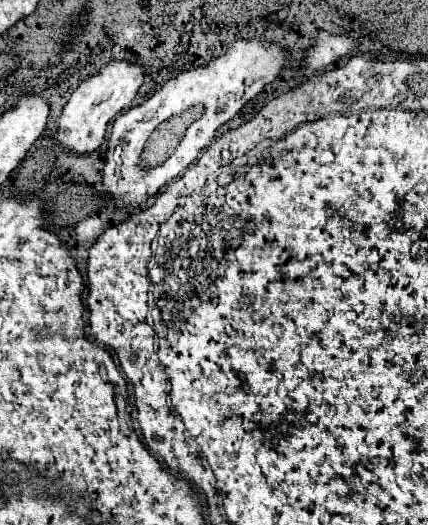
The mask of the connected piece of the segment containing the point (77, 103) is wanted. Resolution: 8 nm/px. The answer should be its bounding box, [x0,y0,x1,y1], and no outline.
[52,61,144,155]

